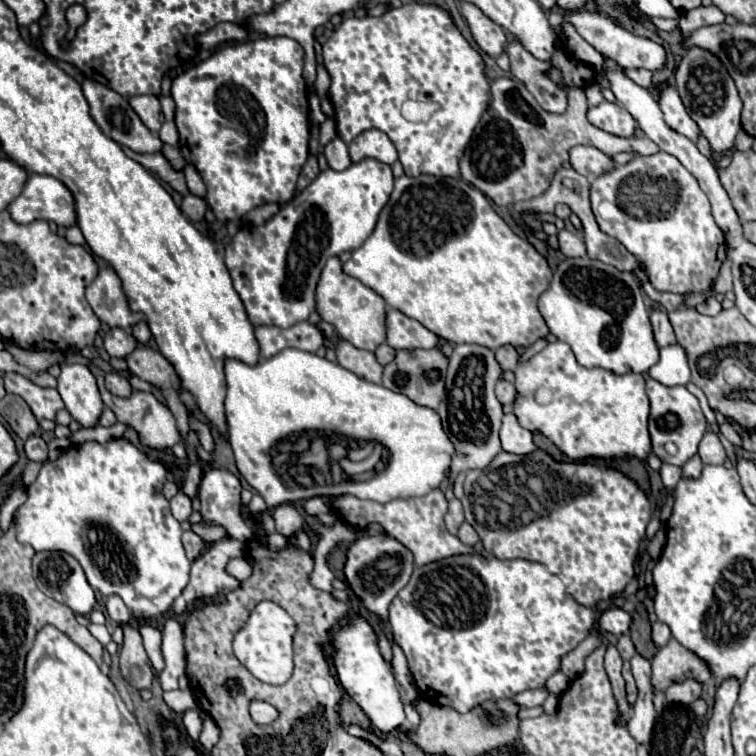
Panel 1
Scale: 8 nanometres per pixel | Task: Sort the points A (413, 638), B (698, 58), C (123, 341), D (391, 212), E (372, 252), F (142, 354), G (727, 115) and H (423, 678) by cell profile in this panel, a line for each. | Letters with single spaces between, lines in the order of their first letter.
A H
B G
C
D E
F

